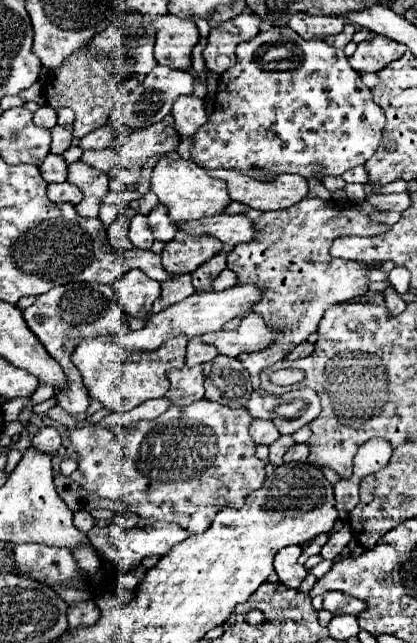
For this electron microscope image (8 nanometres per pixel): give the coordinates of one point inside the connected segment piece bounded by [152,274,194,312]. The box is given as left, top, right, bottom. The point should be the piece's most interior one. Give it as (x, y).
(176, 289)

